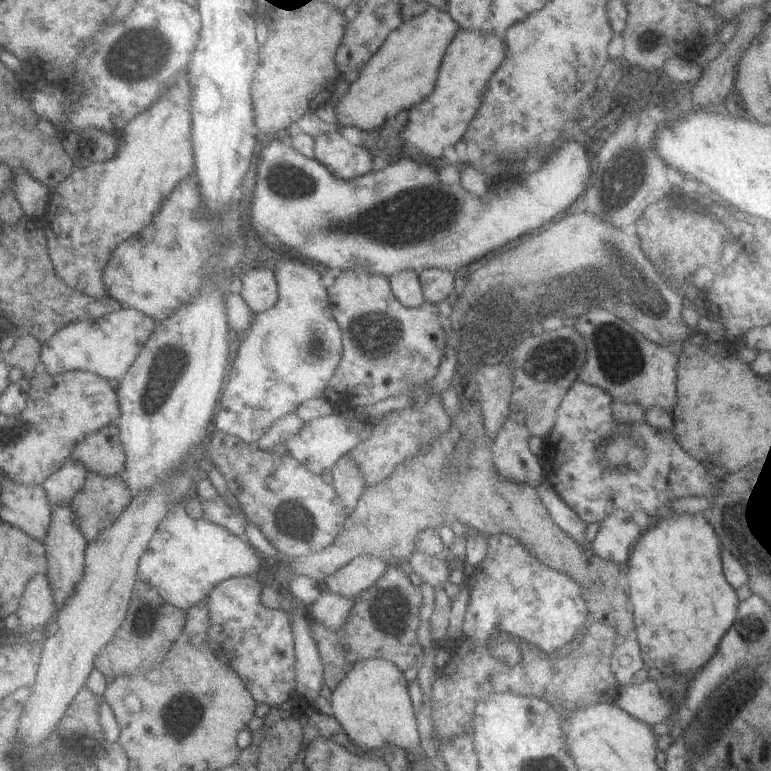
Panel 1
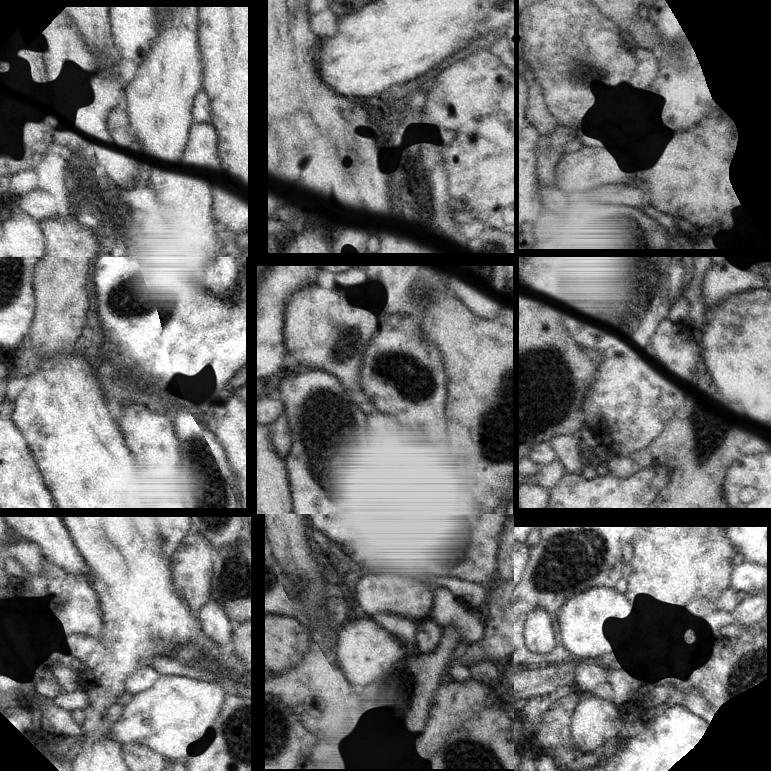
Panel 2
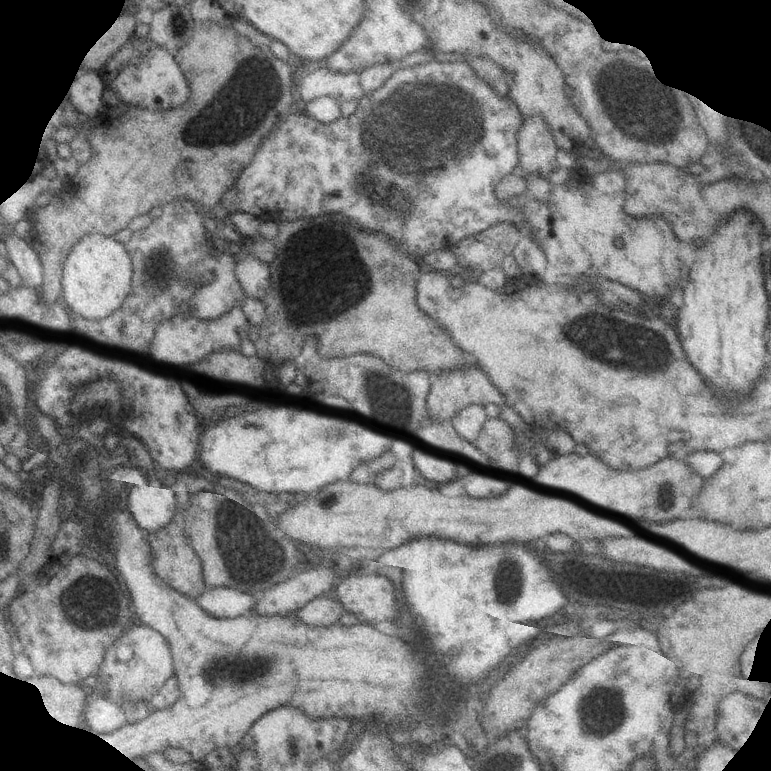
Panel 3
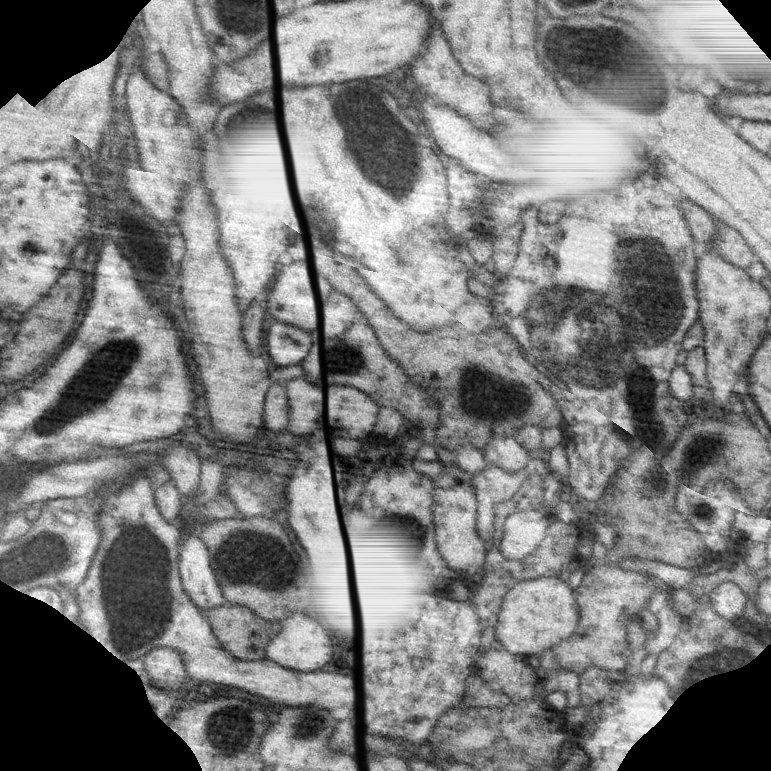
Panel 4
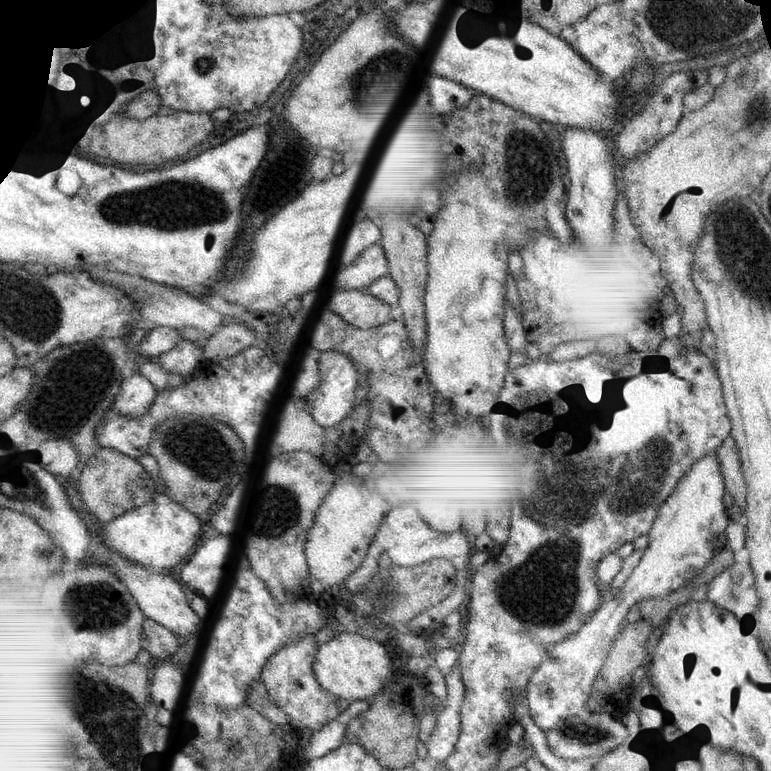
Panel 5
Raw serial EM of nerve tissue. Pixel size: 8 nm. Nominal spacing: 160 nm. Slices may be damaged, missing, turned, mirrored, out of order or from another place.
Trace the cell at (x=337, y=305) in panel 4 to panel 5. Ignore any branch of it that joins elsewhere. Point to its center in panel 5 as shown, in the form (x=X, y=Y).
(x=358, y=309)

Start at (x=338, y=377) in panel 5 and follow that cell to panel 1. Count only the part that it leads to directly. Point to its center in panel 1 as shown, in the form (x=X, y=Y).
(x=318, y=445)

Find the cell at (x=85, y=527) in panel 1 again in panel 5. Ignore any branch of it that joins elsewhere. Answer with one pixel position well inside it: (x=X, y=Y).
(x=113, y=483)

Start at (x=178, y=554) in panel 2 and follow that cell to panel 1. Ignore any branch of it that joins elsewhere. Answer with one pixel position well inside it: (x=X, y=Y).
(x=61, y=409)

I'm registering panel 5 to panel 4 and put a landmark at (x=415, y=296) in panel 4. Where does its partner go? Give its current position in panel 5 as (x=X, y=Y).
(x=464, y=348)

